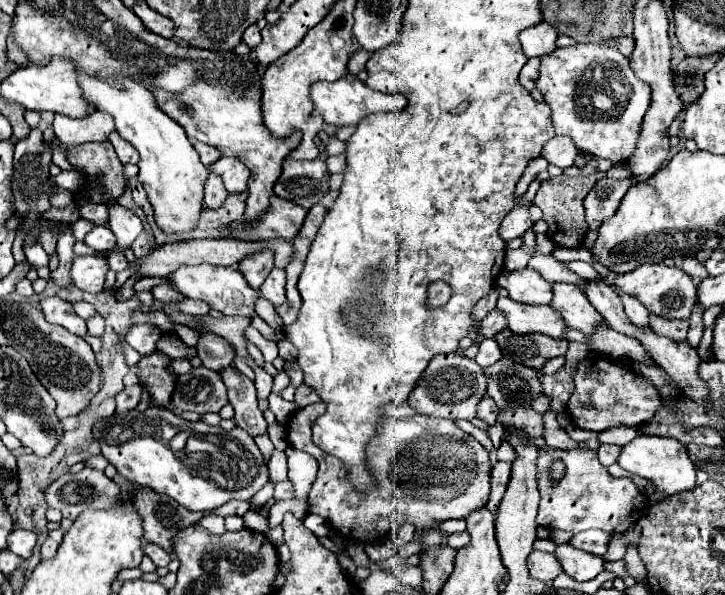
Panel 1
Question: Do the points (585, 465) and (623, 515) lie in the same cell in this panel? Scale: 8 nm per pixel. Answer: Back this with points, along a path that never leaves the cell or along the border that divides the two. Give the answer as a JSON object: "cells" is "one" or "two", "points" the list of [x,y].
{"cells":"one","points":[[622,508]]}

